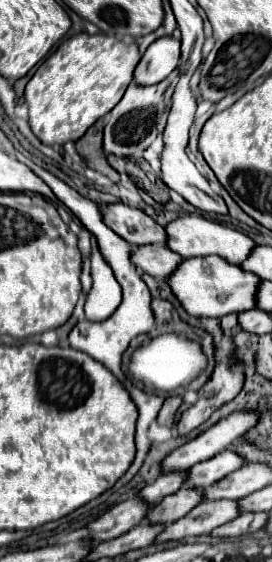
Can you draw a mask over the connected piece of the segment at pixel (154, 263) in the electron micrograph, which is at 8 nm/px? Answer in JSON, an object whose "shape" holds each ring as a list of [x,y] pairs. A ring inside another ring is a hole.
{"shape":[[[157,242],[149,246],[137,246],[131,254],[131,262],[155,280],[165,280],[181,260],[183,258],[179,254],[171,252],[167,246],[157,246]]]}

